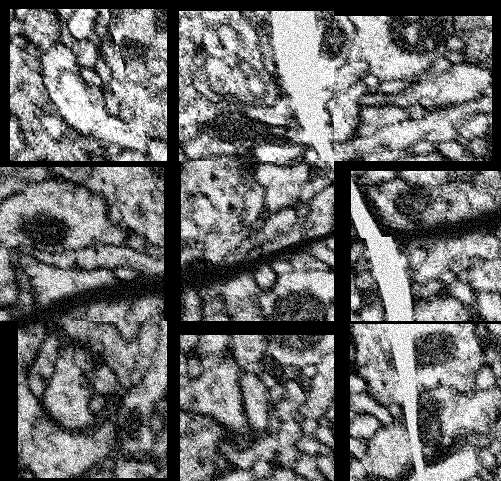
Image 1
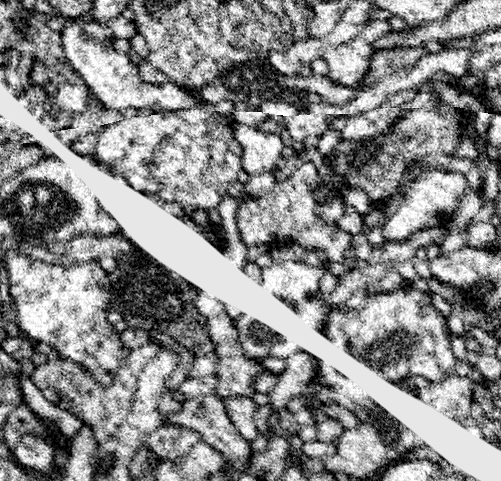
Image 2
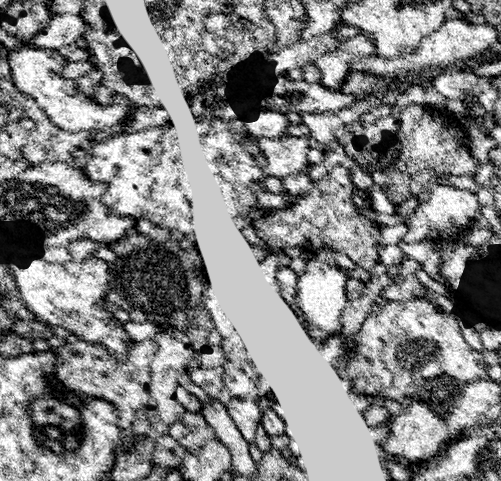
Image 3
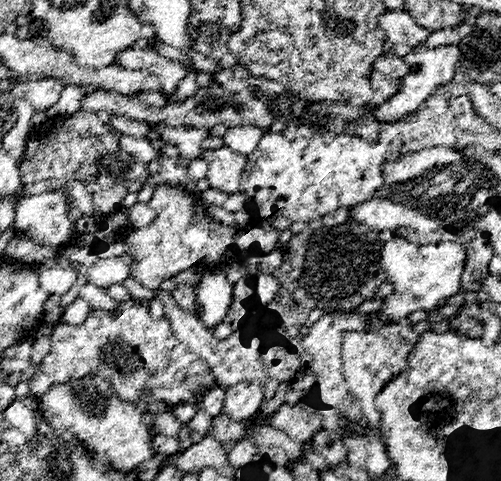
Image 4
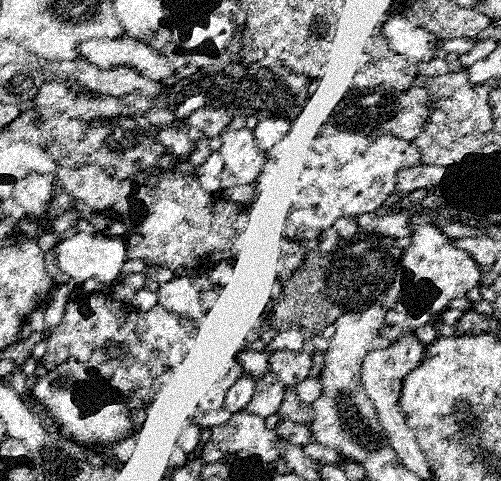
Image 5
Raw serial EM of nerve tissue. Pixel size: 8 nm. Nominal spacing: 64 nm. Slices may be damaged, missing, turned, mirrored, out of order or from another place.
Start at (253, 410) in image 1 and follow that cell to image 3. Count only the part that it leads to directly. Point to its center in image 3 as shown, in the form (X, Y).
(244, 415)

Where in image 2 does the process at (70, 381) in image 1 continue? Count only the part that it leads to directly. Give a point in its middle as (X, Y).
(36, 454)

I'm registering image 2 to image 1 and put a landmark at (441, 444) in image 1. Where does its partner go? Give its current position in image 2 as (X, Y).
(400, 450)

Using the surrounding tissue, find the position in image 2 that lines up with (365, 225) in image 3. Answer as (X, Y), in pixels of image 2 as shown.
(337, 224)

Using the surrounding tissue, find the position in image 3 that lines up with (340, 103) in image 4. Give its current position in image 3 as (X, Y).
(138, 101)

